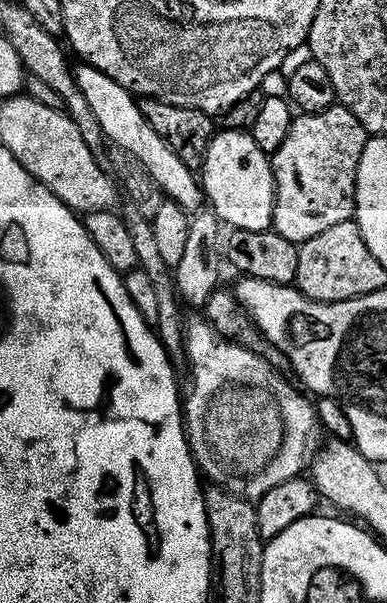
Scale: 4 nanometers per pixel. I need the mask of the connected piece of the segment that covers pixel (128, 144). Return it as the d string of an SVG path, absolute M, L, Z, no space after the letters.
M78 64L73 67L73 72L80 92L84 92L84 100L88 100L96 120L100 120L100 128L107 139L113 145L124 148L124 152L132 152L132 156L136 156L136 160L140 160L140 164L148 168L148 176L152 176L152 180L162 189L163 195L169 201L180 204L180 208L188 212L203 209L201 181L196 177L195 171L190 170L184 160L180 160L180 156L176 156L176 152L172 152L172 148L168 148L168 144L164 144L164 140L156 136L156 132L152 132L152 124L144 120L138 107L139 99L96 68Z

